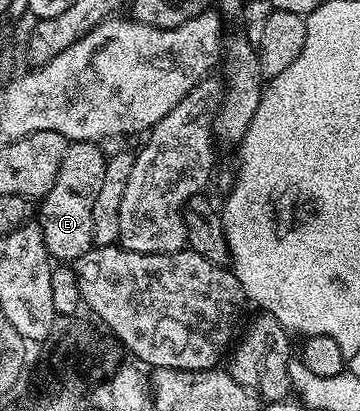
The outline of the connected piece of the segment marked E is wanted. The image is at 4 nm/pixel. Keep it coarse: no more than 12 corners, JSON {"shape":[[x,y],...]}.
{"shape":[[70,141],[39,225],[54,259],[95,245],[91,208],[105,175],[96,141]]}

